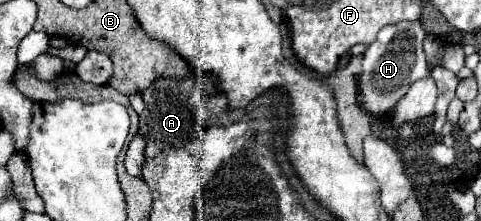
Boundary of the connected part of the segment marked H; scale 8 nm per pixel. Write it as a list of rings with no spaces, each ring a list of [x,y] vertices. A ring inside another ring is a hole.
[[[399,21],[393,25],[387,25],[379,31],[375,43],[371,43],[363,55],[363,73],[359,77],[359,101],[369,113],[385,113],[395,107],[395,103],[407,93],[409,85],[417,79],[423,79],[427,71],[423,41],[427,37],[427,31],[417,21]]]

